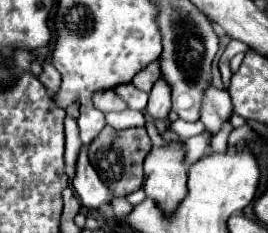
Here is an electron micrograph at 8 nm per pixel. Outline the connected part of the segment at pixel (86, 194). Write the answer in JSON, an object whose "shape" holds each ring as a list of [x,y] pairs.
{"shape":[[[86,145],[82,147],[78,161],[76,161],[76,175],[72,179],[72,189],[78,195],[80,203],[88,209],[100,209],[100,207],[108,205],[108,201],[112,199],[112,193],[98,179],[98,173],[94,171],[94,167],[88,161],[88,147]]]}

